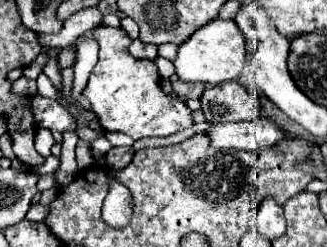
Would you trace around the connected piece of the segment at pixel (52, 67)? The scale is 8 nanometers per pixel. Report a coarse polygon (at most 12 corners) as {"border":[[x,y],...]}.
{"border":[[57,57],[49,59],[43,72],[61,92],[62,77]]}

